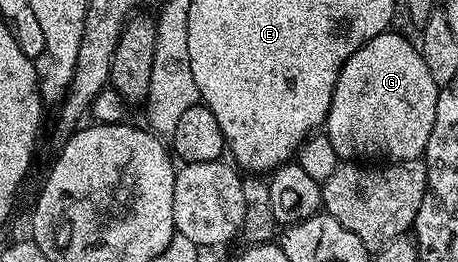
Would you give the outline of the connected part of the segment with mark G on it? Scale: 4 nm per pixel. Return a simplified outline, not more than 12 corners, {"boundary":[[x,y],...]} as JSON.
{"boundary":[[369,39],[325,132],[344,162],[417,161],[441,87],[416,42]]}

